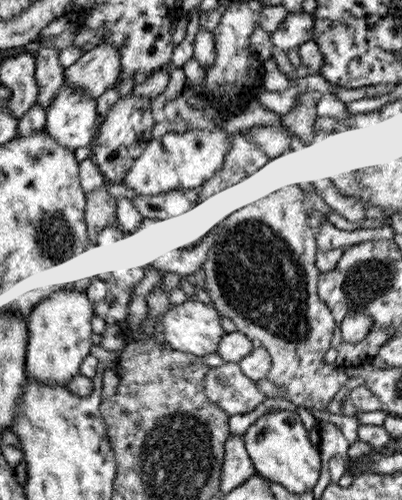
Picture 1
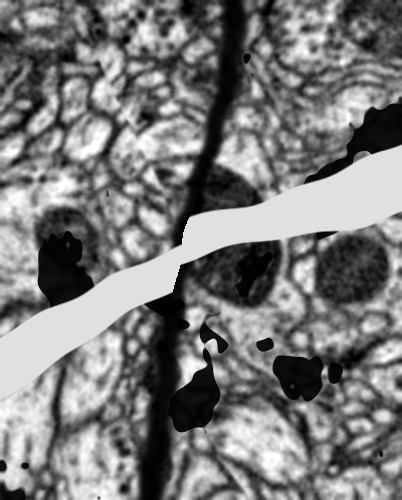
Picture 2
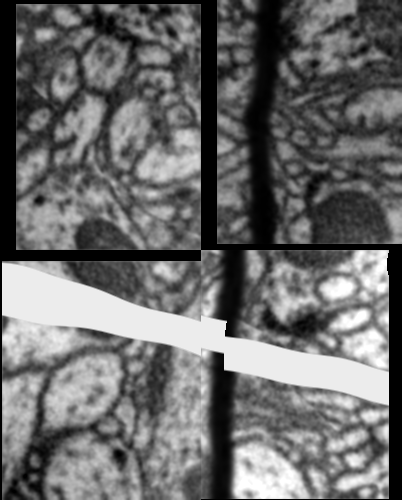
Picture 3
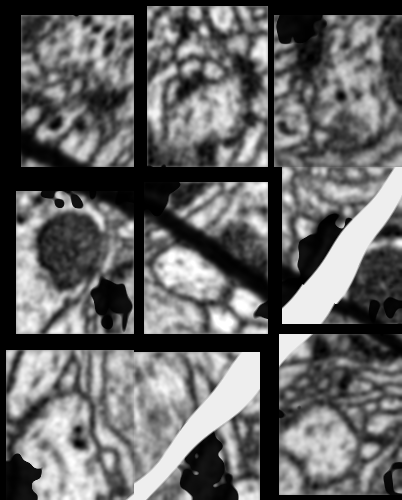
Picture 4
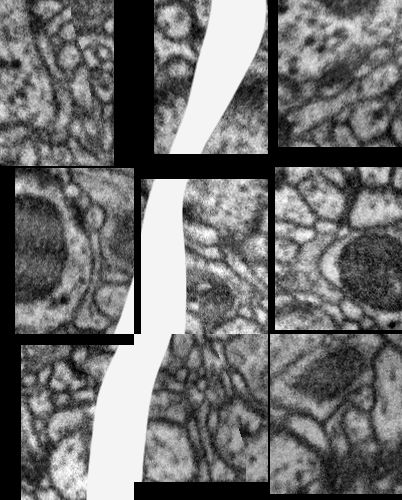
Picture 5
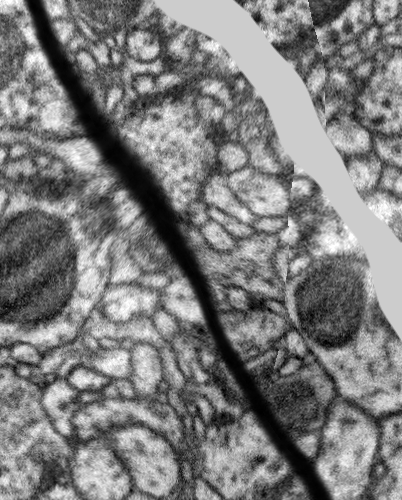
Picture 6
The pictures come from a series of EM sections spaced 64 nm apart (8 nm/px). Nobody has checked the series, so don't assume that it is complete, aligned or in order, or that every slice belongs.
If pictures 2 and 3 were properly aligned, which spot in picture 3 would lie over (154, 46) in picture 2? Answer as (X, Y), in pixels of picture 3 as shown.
(172, 41)

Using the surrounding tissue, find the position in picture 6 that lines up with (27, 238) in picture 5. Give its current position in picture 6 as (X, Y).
(32, 260)

